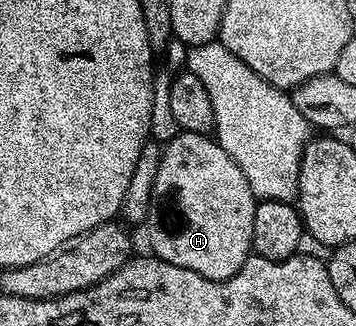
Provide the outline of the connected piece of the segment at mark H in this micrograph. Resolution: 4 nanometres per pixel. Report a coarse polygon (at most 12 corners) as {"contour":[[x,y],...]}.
{"contour":[[182,130],[145,224],[156,259],[206,279],[252,254],[256,202],[237,161]]}

